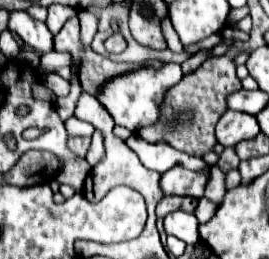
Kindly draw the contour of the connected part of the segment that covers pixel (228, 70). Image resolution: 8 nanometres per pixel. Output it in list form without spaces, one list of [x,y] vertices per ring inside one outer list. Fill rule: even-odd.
[[[231,44],[223,56],[205,60],[195,72],[183,76],[181,82],[175,84],[169,90],[169,94],[165,96],[165,104],[161,108],[163,116],[161,116],[159,124],[139,130],[139,136],[145,138],[147,142],[167,142],[173,148],[183,150],[187,154],[195,154],[195,156],[203,156],[205,152],[213,150],[213,146],[217,144],[215,124],[227,110],[225,98],[227,98],[227,94],[241,88],[241,80],[235,74],[235,58],[239,54],[241,54],[241,50],[235,44]],[[187,110],[191,112],[191,120],[179,122],[179,116]]]

